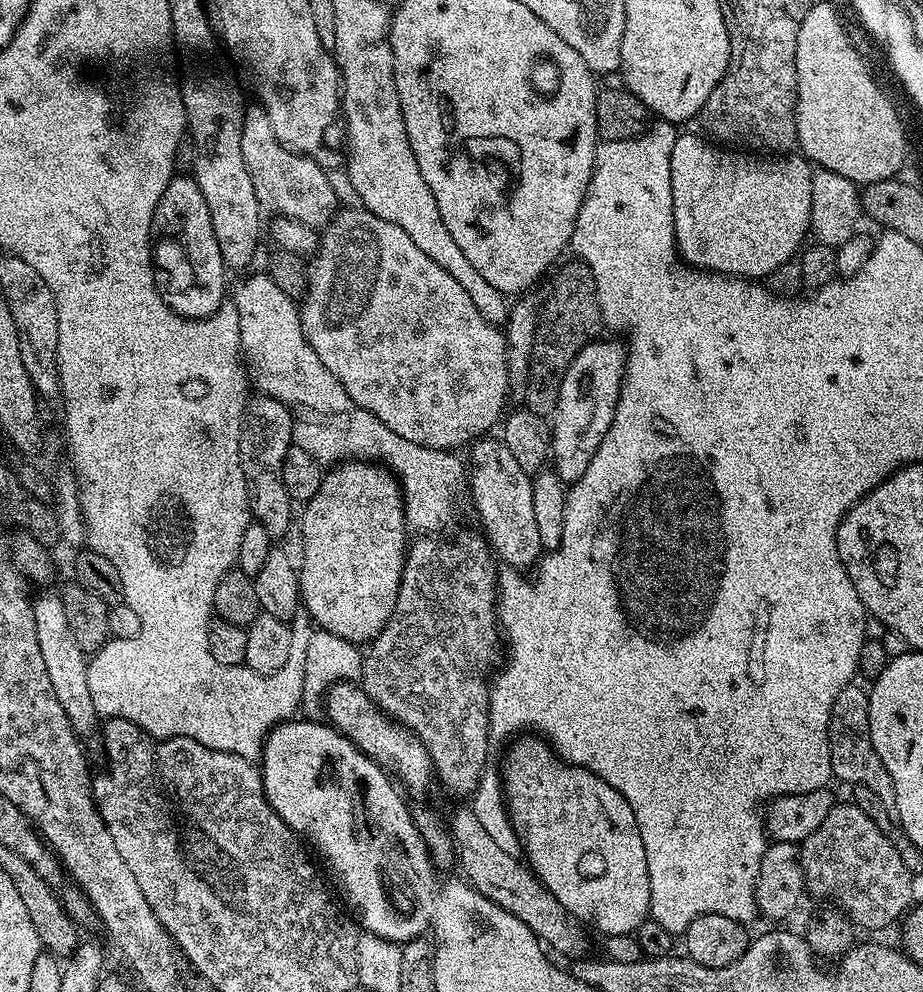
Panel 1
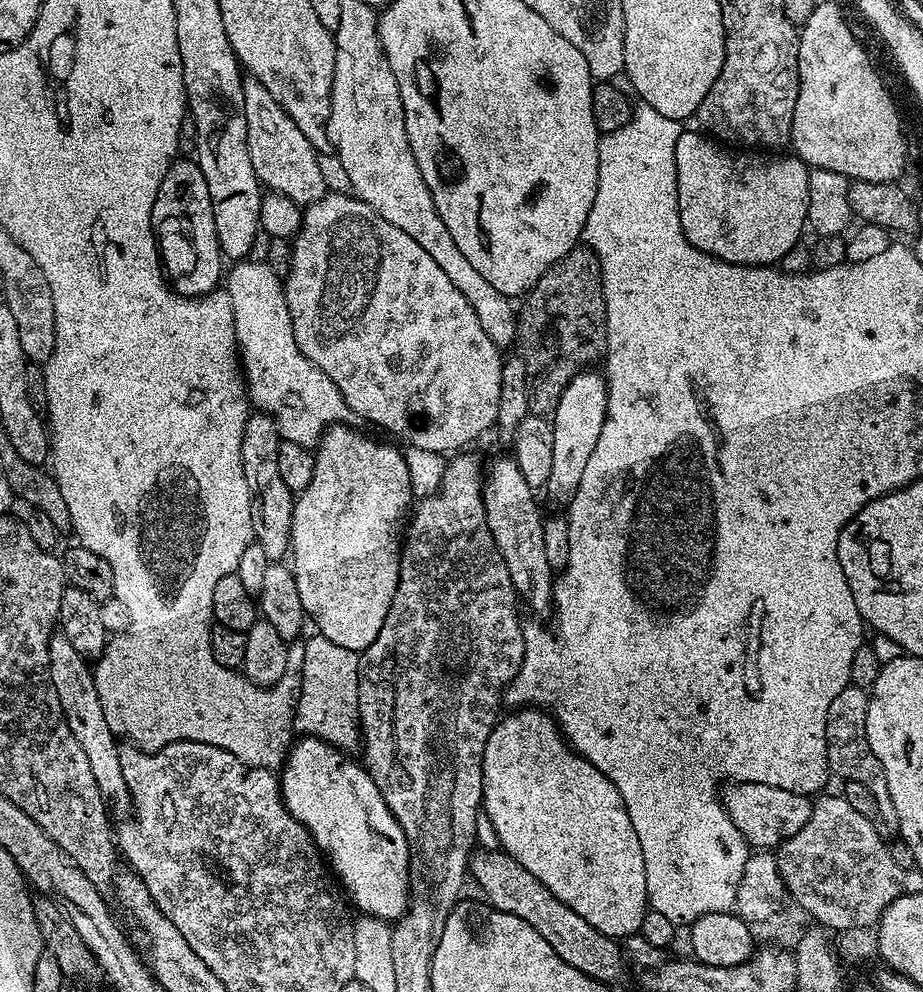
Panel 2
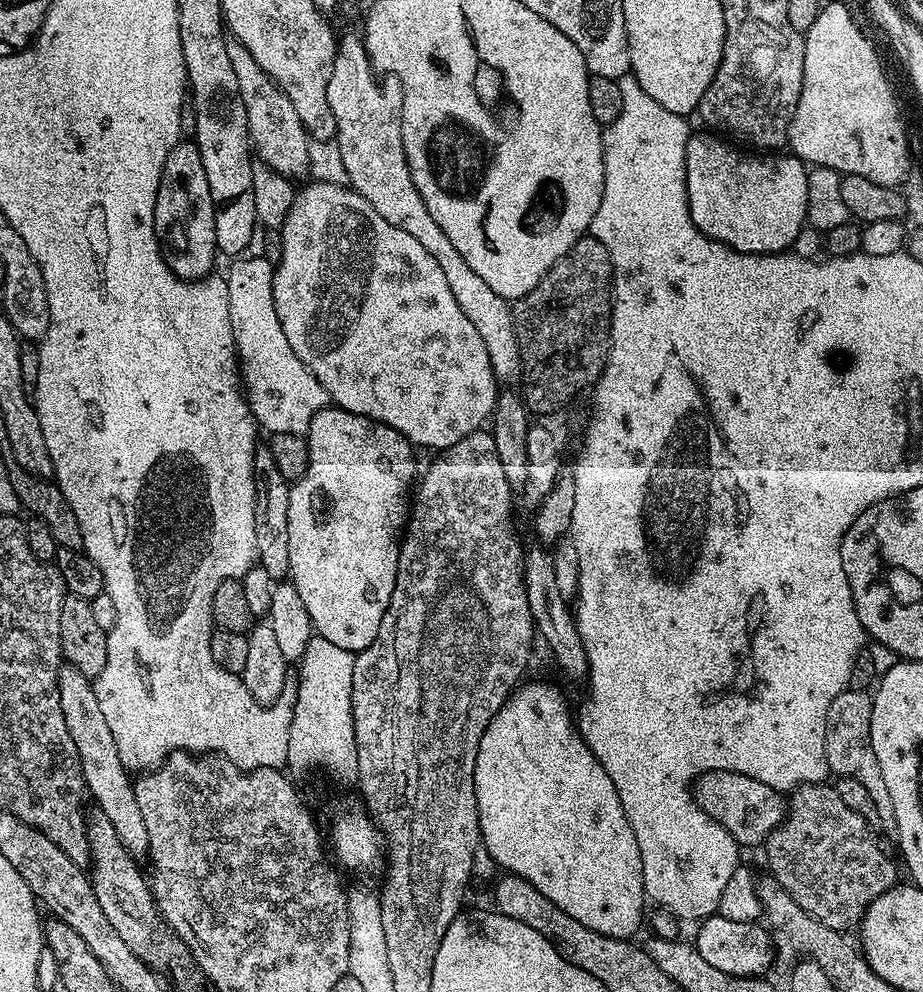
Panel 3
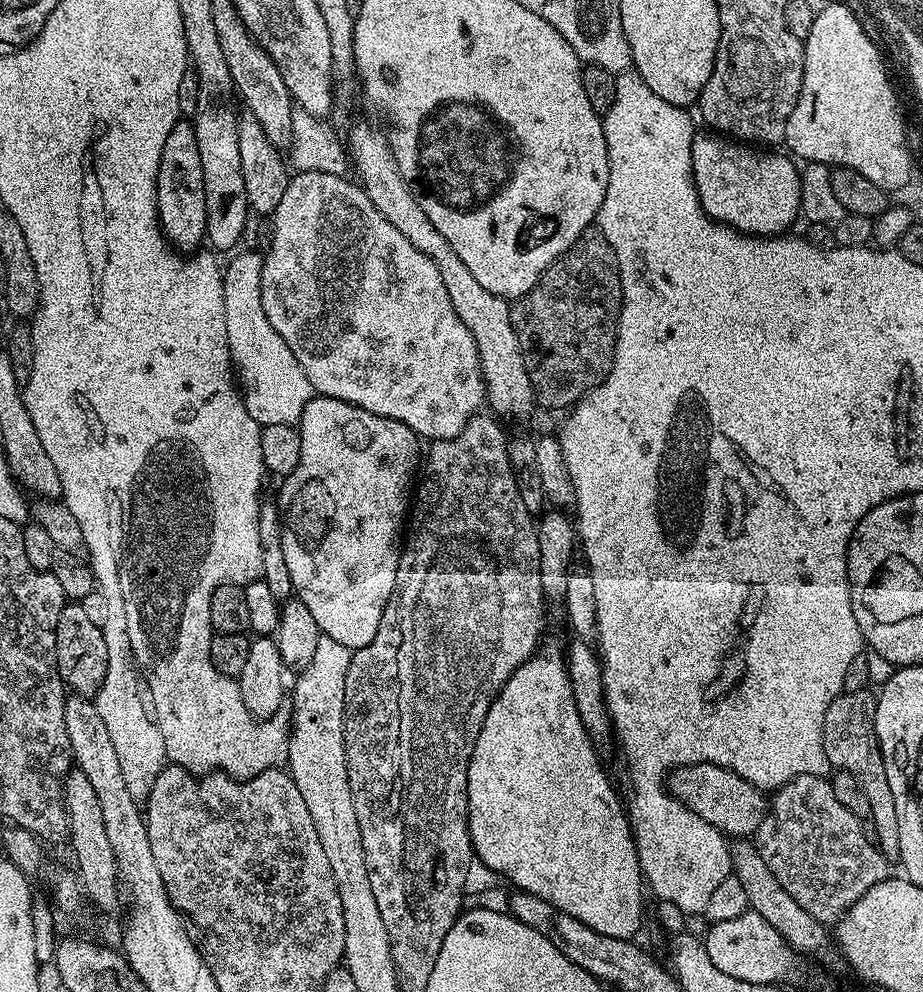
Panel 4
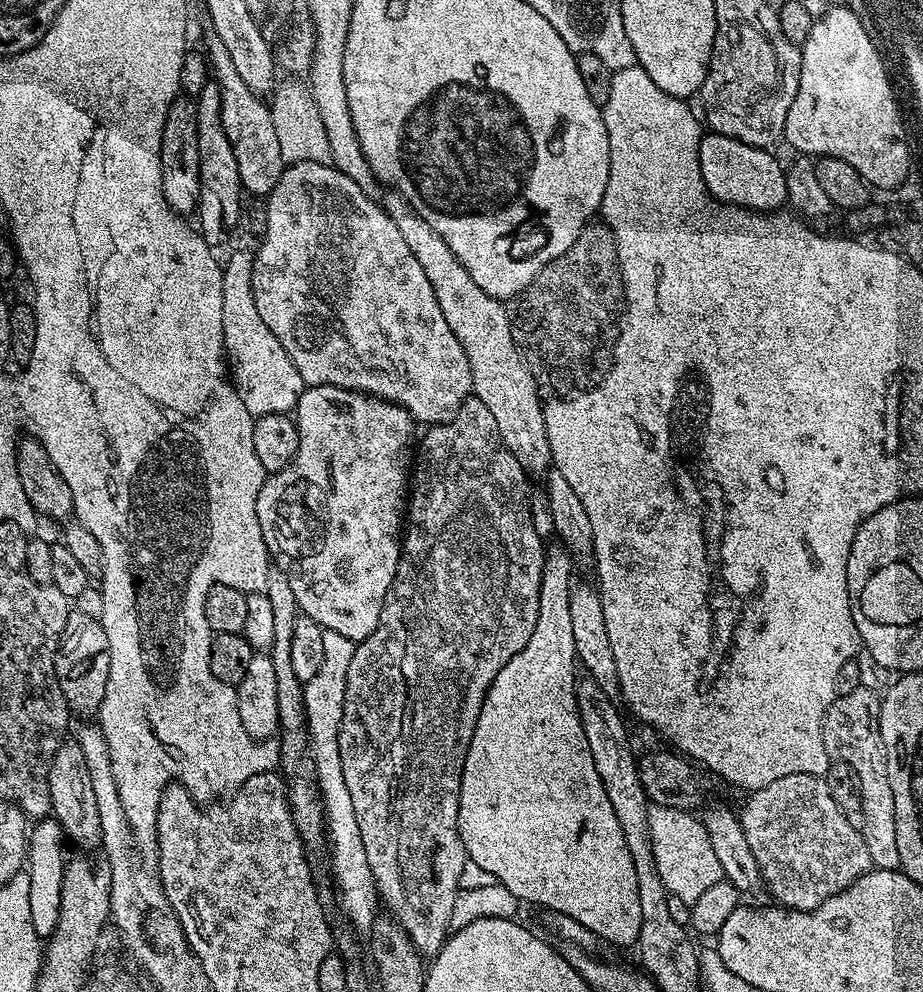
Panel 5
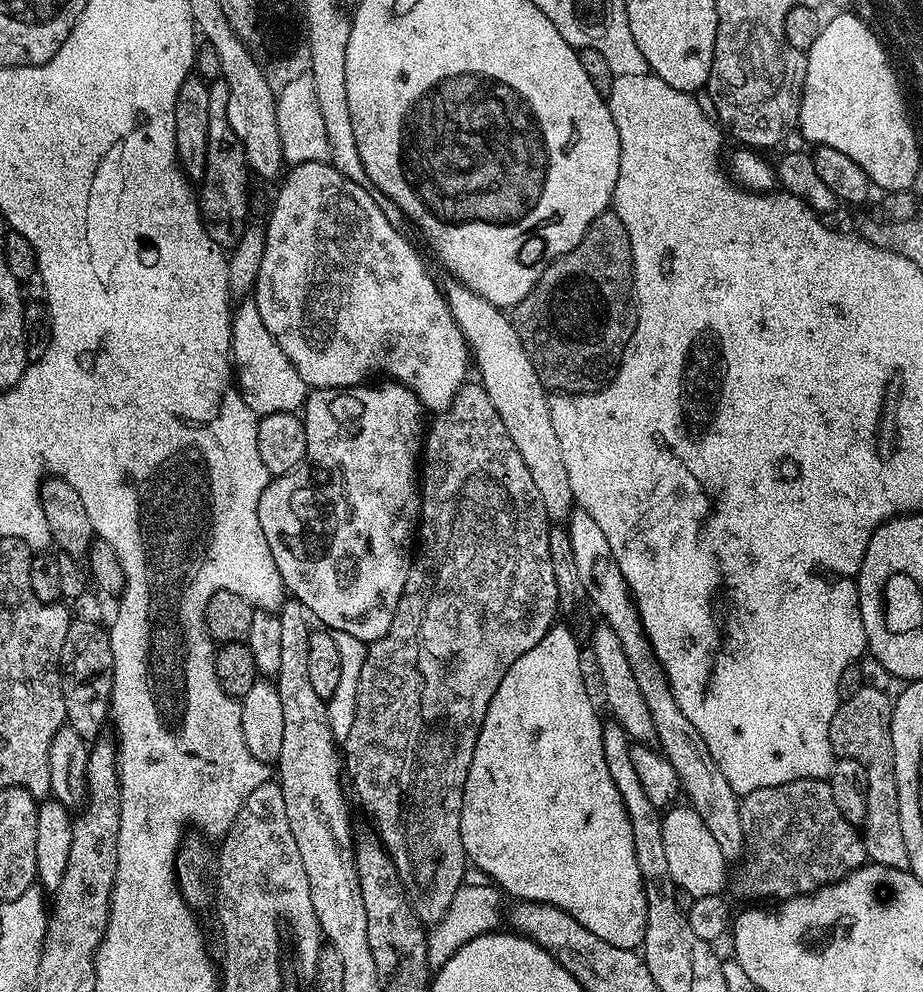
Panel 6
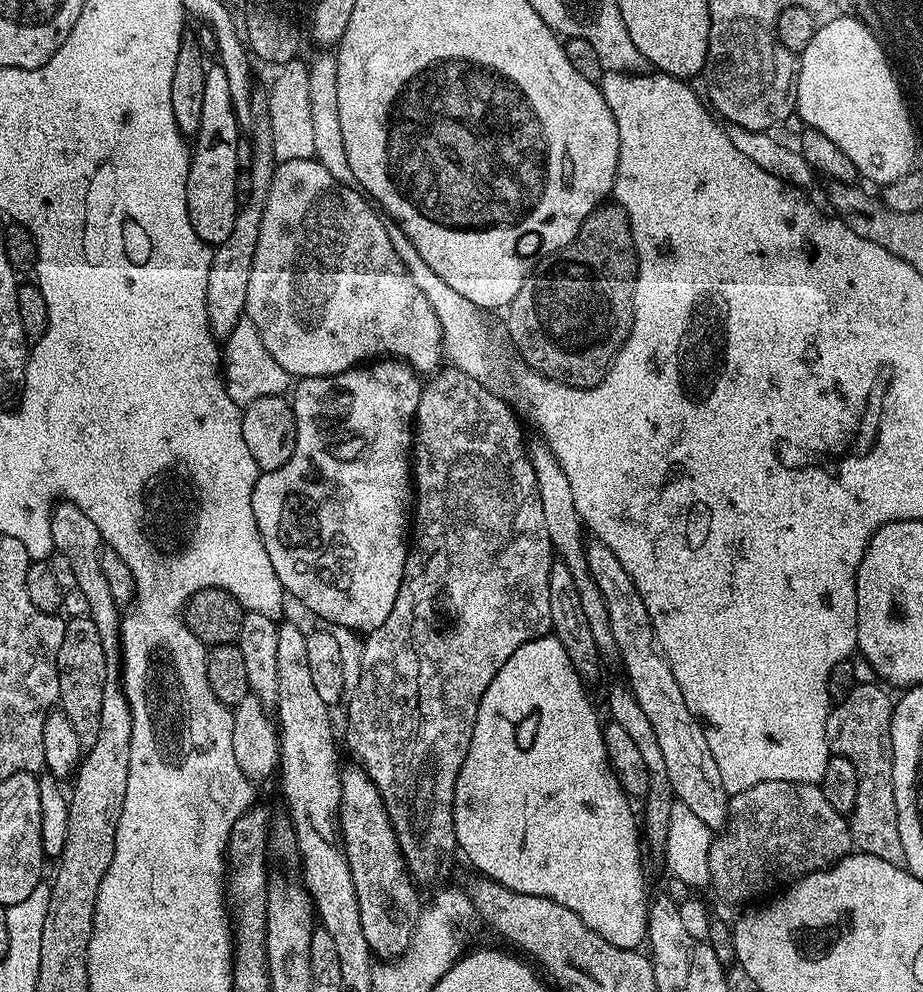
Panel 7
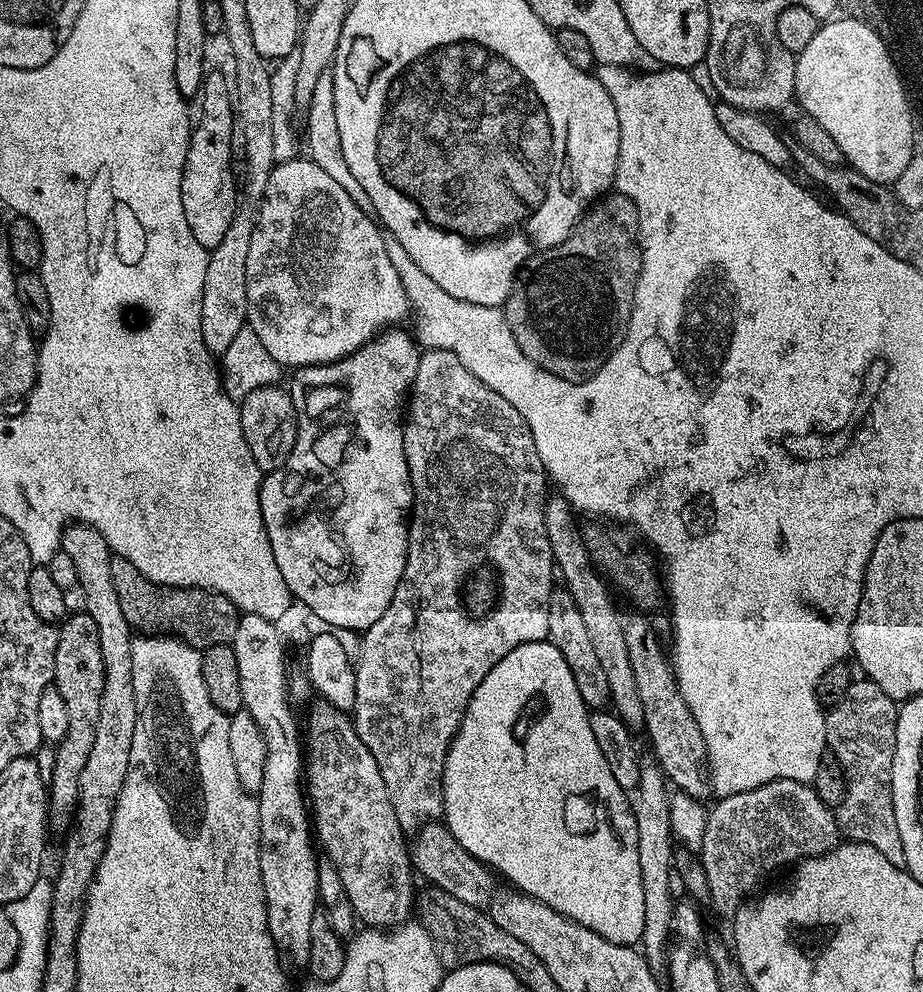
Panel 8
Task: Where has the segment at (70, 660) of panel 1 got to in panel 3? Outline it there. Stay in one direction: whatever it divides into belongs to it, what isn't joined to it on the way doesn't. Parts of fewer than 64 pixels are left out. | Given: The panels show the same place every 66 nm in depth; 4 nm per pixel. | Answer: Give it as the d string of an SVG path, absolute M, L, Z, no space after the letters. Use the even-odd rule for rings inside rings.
M71 666L61 667L58 674L58 692L62 702L62 718L66 718L66 730L74 738L78 758L82 762L84 786L96 798L95 807L113 823L114 830L130 856L144 858L148 855L148 835L146 822L142 819L142 810L138 806L136 786L130 769L118 758L118 746L114 743L114 734L110 734L110 725L98 706L98 694L95 683L82 670Z

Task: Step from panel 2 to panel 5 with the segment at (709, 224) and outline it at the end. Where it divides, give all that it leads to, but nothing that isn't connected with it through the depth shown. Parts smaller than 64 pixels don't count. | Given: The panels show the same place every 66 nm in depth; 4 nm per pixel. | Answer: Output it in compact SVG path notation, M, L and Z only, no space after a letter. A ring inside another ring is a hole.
M718 132L701 135L698 160L706 190L722 204L751 208L753 212L774 212L788 204L785 165L776 161L774 151L756 148Z

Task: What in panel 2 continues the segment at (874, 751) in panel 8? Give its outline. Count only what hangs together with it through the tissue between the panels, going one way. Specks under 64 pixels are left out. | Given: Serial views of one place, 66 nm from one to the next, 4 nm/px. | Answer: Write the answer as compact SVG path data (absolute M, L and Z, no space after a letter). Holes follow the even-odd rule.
M849 686L830 700L830 710L826 714L826 754L828 766L833 777L841 776L841 781L860 782L869 790L878 804L879 823L890 830L896 828L894 802L890 802L890 786L886 786L886 774L882 762L870 750L870 738L866 738L866 710L869 693L863 688Z

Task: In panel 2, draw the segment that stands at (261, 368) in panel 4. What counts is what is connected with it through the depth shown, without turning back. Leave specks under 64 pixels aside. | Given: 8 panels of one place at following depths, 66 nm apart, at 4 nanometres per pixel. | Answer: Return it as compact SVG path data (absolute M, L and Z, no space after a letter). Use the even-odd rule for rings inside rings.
M245 258L231 265L232 269L226 272L226 291L230 294L230 306L234 310L234 330L236 331L236 347L238 349L239 359L242 361L242 371L246 381L246 391L248 399L259 411L268 413L275 420L278 430L280 431L281 440L289 440L290 442L298 442L298 446L303 448L312 448L319 444L322 433L331 428L333 424L342 424L353 419L354 413L348 409L346 402L342 398L342 394L338 390L338 386L334 386L334 382L330 382L330 378L322 370L318 370L318 366L314 366L314 362L310 362L310 358L306 358L302 354L302 350L298 350L298 342L294 342L294 326L290 322L290 310L286 306L286 298L284 297L284 285L282 277L274 274L274 270L263 259Z

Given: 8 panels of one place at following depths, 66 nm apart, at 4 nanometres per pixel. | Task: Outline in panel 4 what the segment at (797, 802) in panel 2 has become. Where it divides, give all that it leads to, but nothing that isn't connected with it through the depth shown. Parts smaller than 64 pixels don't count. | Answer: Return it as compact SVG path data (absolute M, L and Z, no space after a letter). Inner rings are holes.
M687 764L674 768L666 777L666 787L674 799L692 811L695 819L710 822L710 826L728 838L755 837L770 807L769 797L761 789L746 782L746 778L713 764Z

